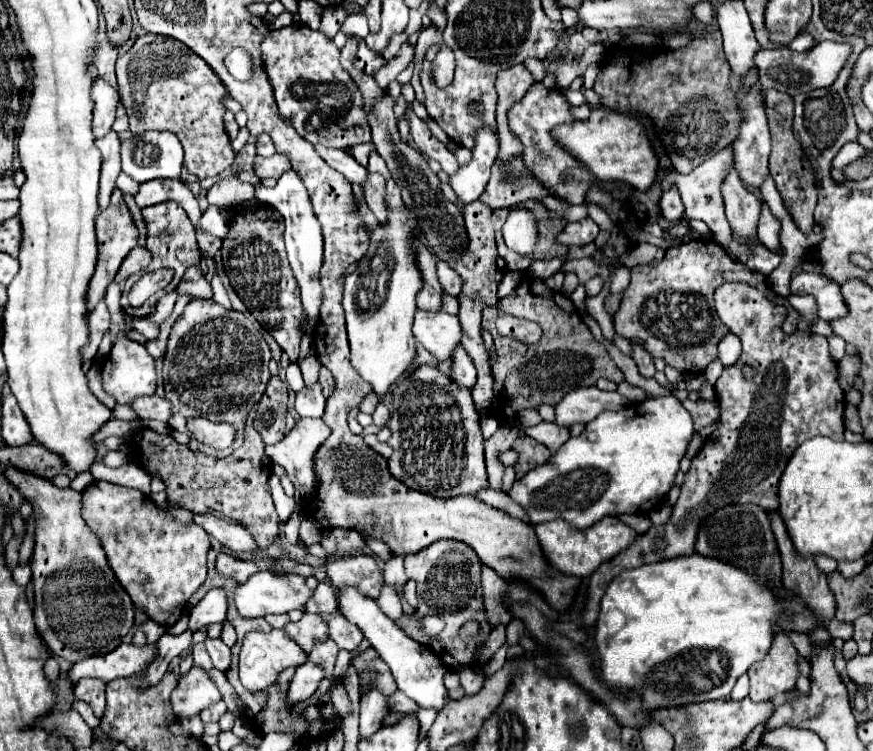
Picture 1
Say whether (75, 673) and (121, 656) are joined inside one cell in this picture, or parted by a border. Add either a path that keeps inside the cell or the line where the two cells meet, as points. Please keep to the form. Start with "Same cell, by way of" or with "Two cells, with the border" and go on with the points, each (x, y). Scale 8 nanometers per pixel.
Same cell, by way of (90, 663), (101, 666)

